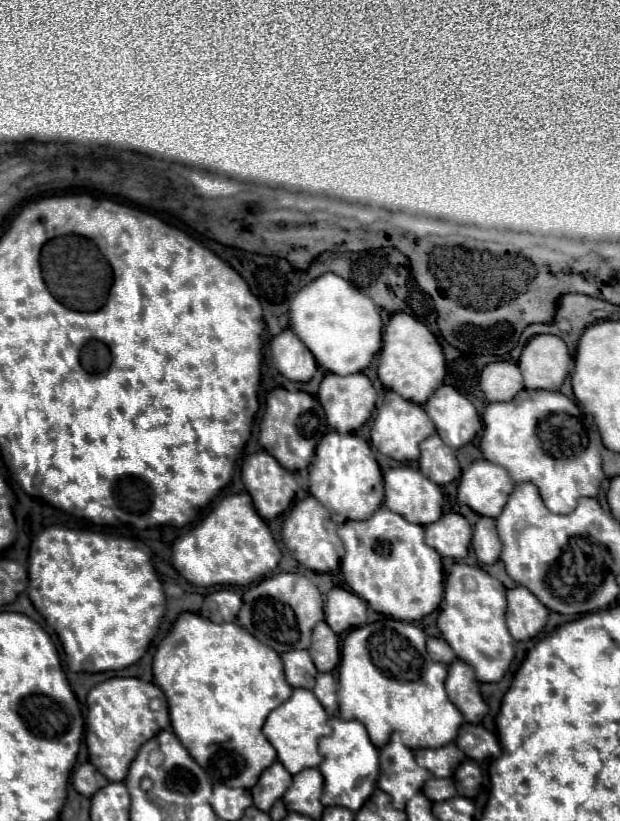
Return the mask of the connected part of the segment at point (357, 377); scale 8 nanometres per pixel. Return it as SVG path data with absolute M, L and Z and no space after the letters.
M327 373L325 379L321 381L317 397L321 399L321 405L325 409L329 427L333 427L339 433L353 433L353 431L361 429L367 423L367 419L371 417L371 411L375 409L377 393L375 393L371 381L367 379L367 375L363 375L363 373L353 373L347 377Z

